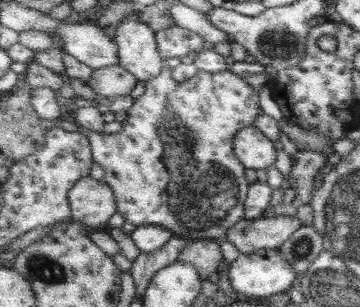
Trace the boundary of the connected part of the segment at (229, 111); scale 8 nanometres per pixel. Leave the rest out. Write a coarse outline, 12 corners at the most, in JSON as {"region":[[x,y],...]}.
{"region":[[163,66],[120,133],[79,130],[136,226],[220,241],[260,93]]}

